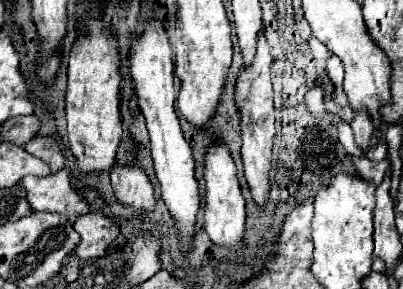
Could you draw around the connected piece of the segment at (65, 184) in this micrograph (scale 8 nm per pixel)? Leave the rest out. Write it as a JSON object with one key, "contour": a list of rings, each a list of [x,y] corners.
{"contour":[[[66,171],[48,177],[28,175],[20,181],[20,187],[26,191],[32,213],[64,213],[68,219],[88,213],[88,203],[74,191]]]}

